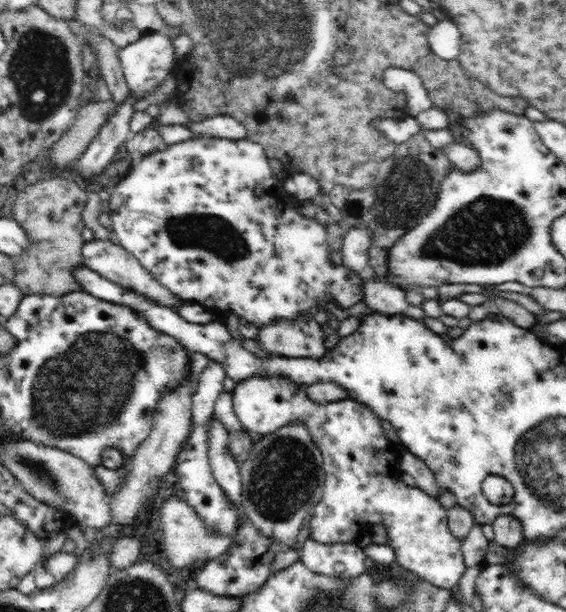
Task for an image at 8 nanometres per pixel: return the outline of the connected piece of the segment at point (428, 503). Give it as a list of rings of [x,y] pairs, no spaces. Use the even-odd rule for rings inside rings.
[[[256,376],[236,383],[232,390],[232,402],[244,431],[255,438],[265,435],[271,437],[277,429],[291,422],[307,424],[315,445],[321,450],[325,470],[323,497],[310,512],[312,517],[308,522],[310,531],[307,536],[317,543],[354,543],[361,535],[369,534],[373,525],[382,523],[390,539],[388,544],[395,552],[395,567],[420,577],[435,587],[450,591],[455,589],[466,571],[461,540],[451,533],[447,521],[447,510],[441,506],[438,498],[427,495],[417,486],[407,486],[401,481],[404,471],[400,468],[399,454],[402,448],[395,446],[387,439],[381,427],[383,419],[351,398],[329,403],[315,403],[309,399],[306,387],[304,383],[297,385],[281,376],[268,376],[267,378]]]

